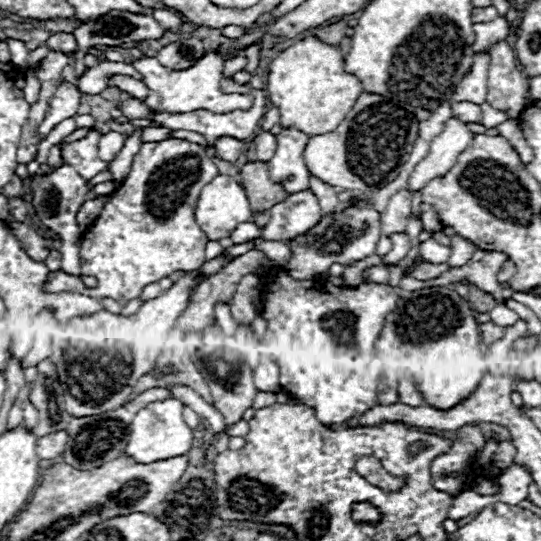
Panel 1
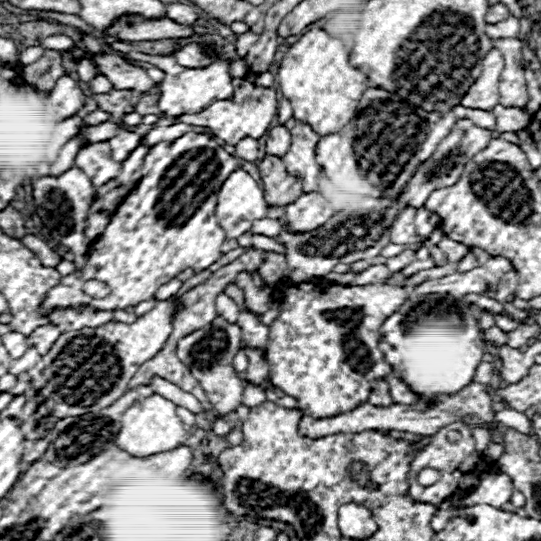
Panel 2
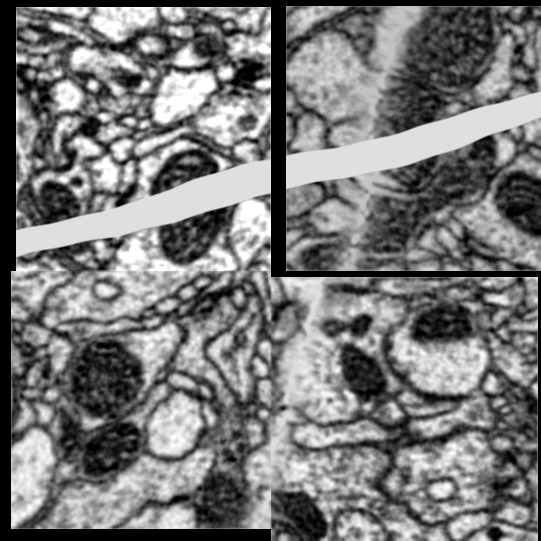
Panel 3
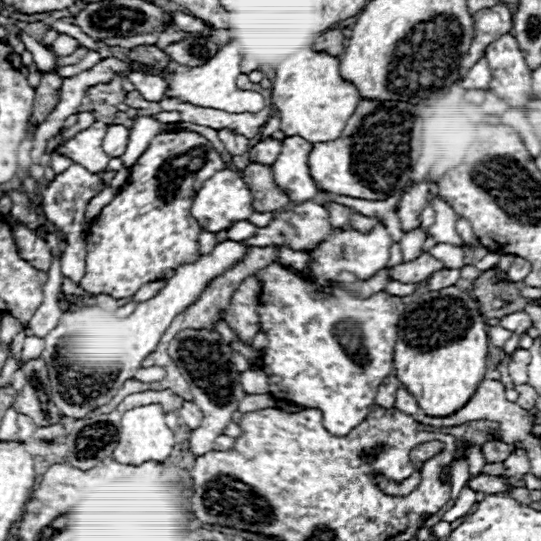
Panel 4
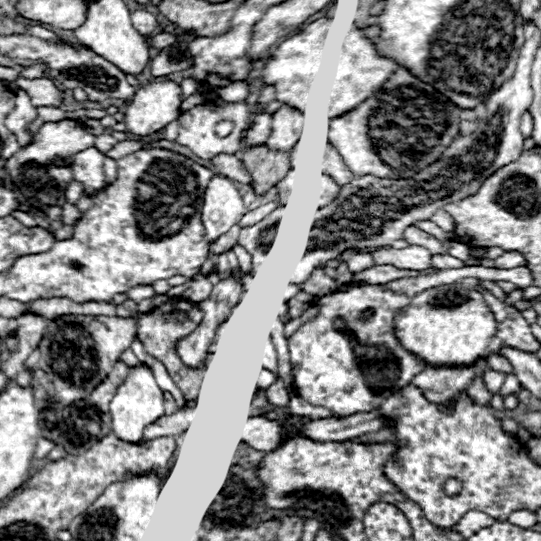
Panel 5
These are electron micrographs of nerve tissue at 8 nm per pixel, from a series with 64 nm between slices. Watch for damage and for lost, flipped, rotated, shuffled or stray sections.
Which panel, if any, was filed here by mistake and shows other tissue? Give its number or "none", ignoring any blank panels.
none

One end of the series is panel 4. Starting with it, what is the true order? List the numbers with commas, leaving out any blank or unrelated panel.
4, 1, 2, 3, 5

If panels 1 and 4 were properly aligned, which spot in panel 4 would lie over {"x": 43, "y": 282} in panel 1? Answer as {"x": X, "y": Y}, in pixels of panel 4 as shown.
{"x": 45, "y": 285}

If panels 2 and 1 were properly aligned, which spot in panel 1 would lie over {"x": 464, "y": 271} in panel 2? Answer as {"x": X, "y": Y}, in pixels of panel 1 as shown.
{"x": 459, "y": 264}

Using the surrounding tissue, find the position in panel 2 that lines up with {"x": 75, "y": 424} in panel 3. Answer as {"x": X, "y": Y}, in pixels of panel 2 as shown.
{"x": 50, "y": 410}

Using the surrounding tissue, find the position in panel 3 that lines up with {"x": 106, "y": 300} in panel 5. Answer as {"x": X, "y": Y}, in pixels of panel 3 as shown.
{"x": 136, "y": 319}

